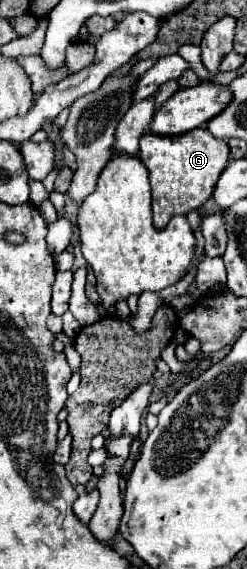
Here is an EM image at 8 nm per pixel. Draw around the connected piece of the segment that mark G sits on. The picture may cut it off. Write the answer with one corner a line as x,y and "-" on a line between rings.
196,128
180,136
144,134
140,138
140,160
150,174
154,228
164,230
174,216
198,210
212,196
218,176
230,162
230,148
214,138
208,128

